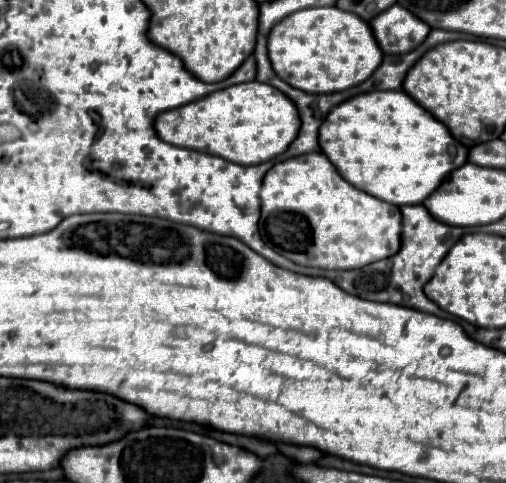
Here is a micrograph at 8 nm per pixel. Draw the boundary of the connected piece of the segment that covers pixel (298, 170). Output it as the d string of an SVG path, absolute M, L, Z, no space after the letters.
M313 152L277 162L265 174L259 234L265 244L295 264L351 270L399 251L401 212L351 186L323 152Z

